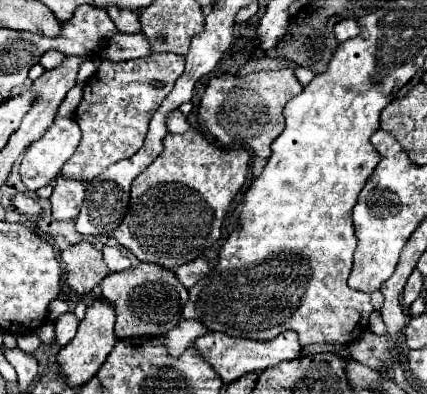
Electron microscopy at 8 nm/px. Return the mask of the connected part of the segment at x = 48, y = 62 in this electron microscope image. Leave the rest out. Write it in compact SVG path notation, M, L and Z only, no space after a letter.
M51 49L51 51L47 51L47 53L41 57L39 63L41 63L45 69L55 69L55 67L59 67L59 63L63 63L63 59L65 59L65 55L61 55L61 51Z

